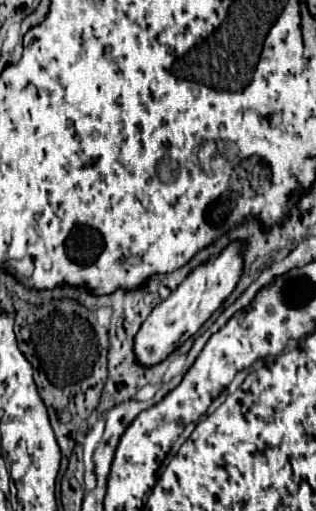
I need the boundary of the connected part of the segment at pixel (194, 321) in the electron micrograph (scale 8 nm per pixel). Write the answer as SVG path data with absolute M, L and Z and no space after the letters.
M232 242L218 258L198 266L162 304L158 304L134 340L134 358L136 364L152 368L164 362L174 350L178 350L198 328L212 316L212 312L226 300L226 296L236 288L236 282L242 274L242 242Z

